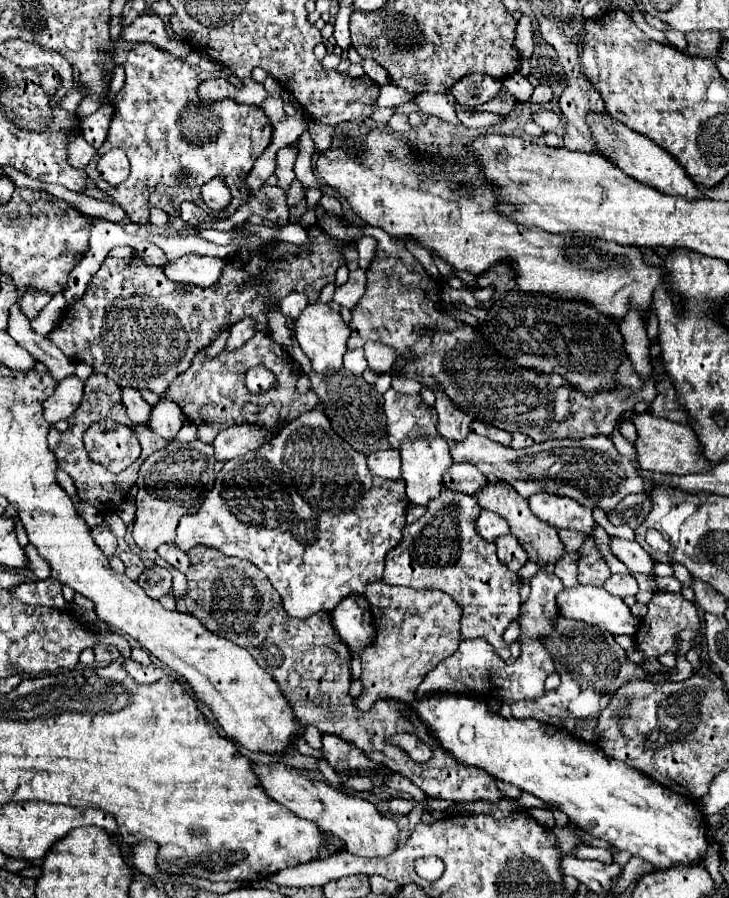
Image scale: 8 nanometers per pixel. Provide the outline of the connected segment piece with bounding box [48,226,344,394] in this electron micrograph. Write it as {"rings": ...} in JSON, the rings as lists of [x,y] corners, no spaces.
{"rings":[[[308,228],[308,234],[314,238],[314,244],[310,246],[294,246],[286,242],[272,242],[266,244],[258,256],[254,256],[250,262],[242,260],[228,260],[224,274],[220,276],[220,288],[198,288],[192,284],[178,284],[172,282],[160,272],[160,266],[146,264],[140,256],[132,258],[114,258],[108,256],[100,270],[92,276],[88,282],[88,288],[84,296],[70,304],[64,310],[62,322],[48,334],[48,338],[74,362],[86,362],[92,366],[94,372],[100,372],[114,380],[120,388],[148,388],[156,394],[162,394],[172,380],[188,370],[192,356],[208,346],[218,332],[226,324],[234,324],[234,320],[240,320],[244,316],[256,318],[256,328],[266,330],[266,310],[278,306],[278,300],[286,296],[288,292],[306,292],[310,302],[316,302],[320,296],[320,290],[324,284],[334,282],[334,274],[338,266],[344,264],[342,252],[334,240],[328,240],[328,236],[318,228]]]}

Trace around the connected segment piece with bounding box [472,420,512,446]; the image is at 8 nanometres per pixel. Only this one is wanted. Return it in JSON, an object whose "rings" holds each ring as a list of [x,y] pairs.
{"rings":[[[472,420],[472,432],[480,434],[480,436],[486,436],[486,438],[490,438],[490,440],[502,444],[502,446],[510,446],[510,440],[512,440],[510,432],[504,432],[500,428],[496,428],[492,424],[484,424],[480,420]]]}

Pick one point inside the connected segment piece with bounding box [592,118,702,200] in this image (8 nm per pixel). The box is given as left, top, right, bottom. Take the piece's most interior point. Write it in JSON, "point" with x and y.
{"point":[637,156]}

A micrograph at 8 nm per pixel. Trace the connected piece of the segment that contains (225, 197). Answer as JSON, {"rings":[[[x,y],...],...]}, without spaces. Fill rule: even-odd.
{"rings":[[[214,178],[210,180],[208,184],[204,184],[202,188],[202,198],[204,202],[212,208],[212,210],[220,210],[220,208],[226,208],[228,202],[230,202],[230,192],[228,192],[228,186],[220,180],[220,178]]]}

